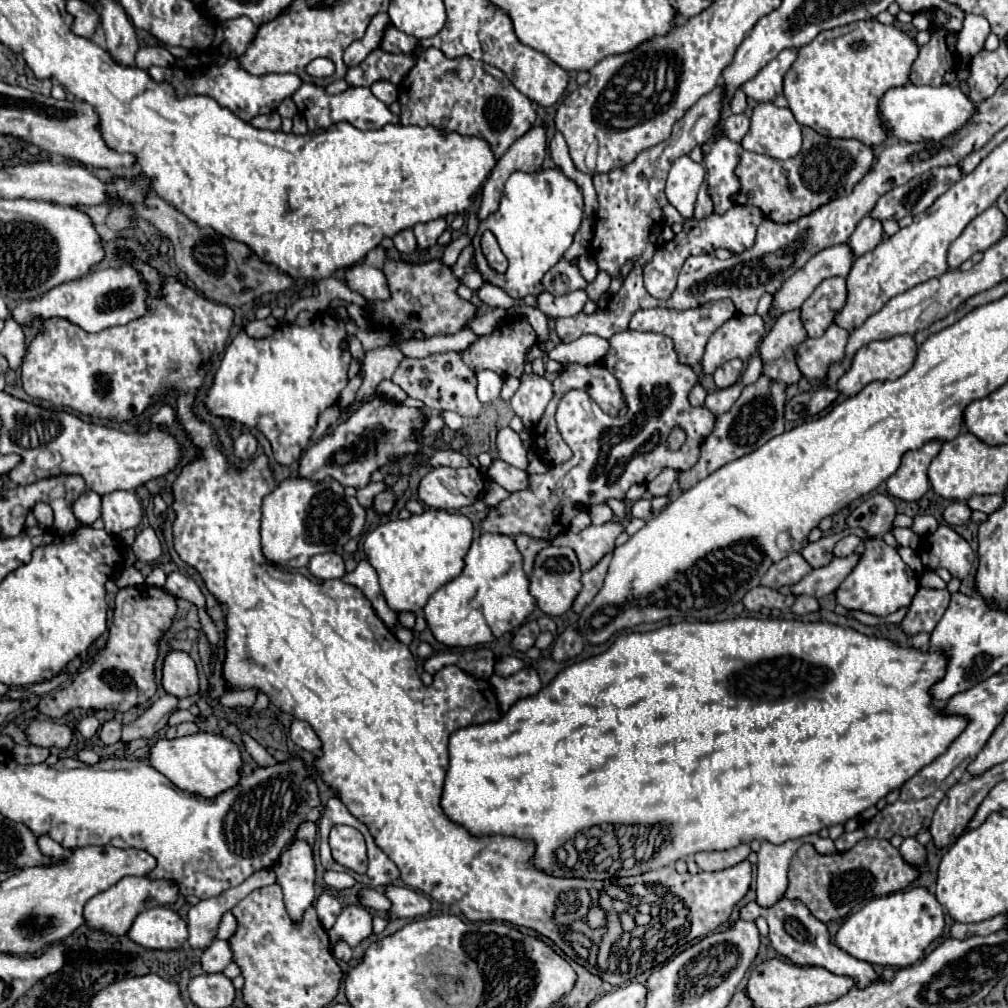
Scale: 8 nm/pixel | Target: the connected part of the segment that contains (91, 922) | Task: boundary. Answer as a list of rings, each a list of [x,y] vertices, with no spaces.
[[[124,877],[110,889],[98,893],[92,897],[84,907],[84,921],[90,929],[106,931],[110,935],[126,935],[134,917],[144,911],[158,905],[170,905],[176,901],[178,889],[176,885],[168,885],[168,881],[150,881],[148,877]]]

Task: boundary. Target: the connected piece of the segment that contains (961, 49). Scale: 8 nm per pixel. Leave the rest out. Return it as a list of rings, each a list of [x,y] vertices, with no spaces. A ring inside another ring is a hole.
[[[966,15],[962,29],[956,33],[956,49],[962,61],[970,61],[984,45],[990,33],[990,25],[980,15]]]

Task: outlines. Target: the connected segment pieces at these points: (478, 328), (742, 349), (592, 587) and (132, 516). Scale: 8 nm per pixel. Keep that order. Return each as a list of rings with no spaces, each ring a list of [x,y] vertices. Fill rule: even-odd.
[[[494,309],[494,311],[488,311],[484,315],[476,315],[466,327],[472,329],[478,337],[482,337],[482,335],[492,333],[500,325],[500,321],[504,319],[504,315],[506,315],[504,309]]]
[[[736,313],[708,339],[702,371],[712,375],[730,359],[748,359],[764,335],[764,321],[758,315]]]
[[[606,555],[596,567],[592,567],[590,571],[582,573],[582,591],[578,593],[576,601],[572,603],[572,611],[574,613],[582,613],[582,609],[594,599],[594,595],[600,591],[602,583],[604,583],[604,577],[606,577],[606,571],[608,571],[608,565],[610,565],[610,557],[612,555]]]
[[[114,491],[102,497],[102,519],[106,531],[118,535],[124,529],[138,527],[142,521],[142,507],[132,491]]]

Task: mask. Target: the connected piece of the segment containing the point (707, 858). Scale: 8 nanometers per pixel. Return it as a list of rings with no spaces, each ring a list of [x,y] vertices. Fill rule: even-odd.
[[[738,845],[726,851],[710,851],[710,853],[696,853],[696,863],[702,871],[722,871],[742,863],[750,855],[748,845]]]

